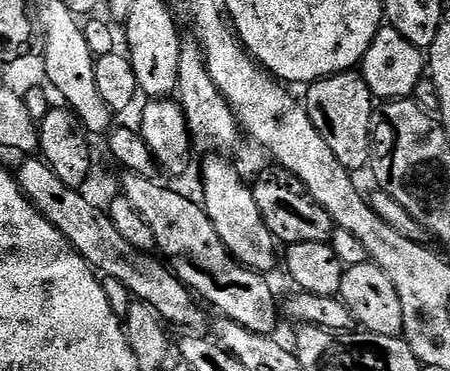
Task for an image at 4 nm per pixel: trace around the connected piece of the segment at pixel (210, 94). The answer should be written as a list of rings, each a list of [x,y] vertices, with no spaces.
[[[195,37],[182,38],[175,95],[187,117],[189,133],[198,148],[209,147],[205,149],[213,153],[229,153],[229,150],[236,145],[237,138],[242,138],[243,132],[237,122],[237,114],[223,97],[219,85],[215,85],[215,81],[211,81],[205,51]]]

